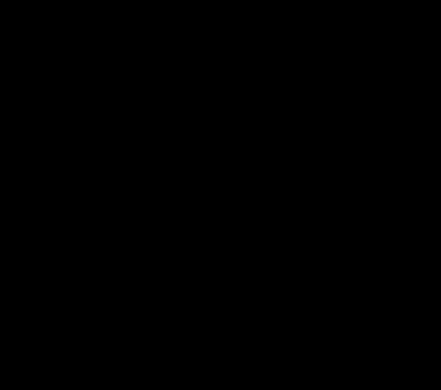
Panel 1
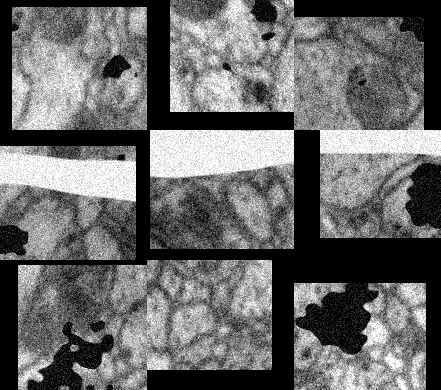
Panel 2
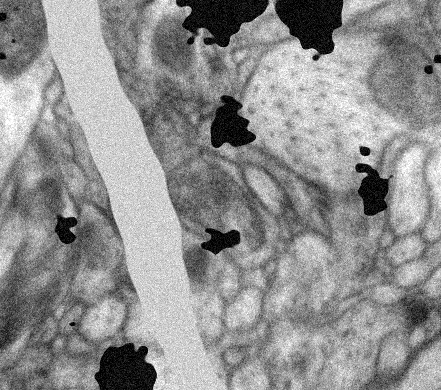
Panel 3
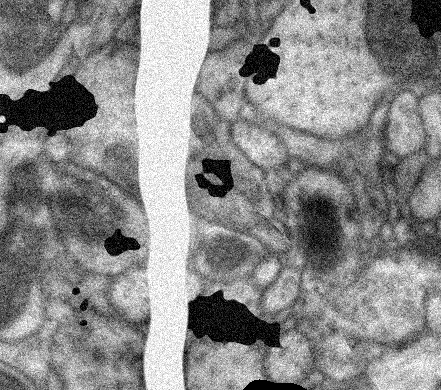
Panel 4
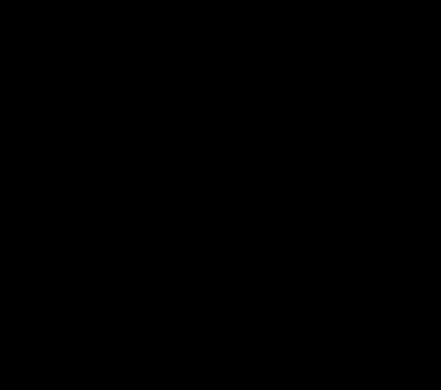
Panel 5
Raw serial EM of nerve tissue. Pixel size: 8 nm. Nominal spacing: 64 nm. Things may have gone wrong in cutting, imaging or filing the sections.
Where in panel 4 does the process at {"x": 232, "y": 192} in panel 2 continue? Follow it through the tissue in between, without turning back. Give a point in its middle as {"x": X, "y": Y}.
{"x": 262, "y": 147}

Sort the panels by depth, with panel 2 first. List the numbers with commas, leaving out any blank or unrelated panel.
2, 3, 4

